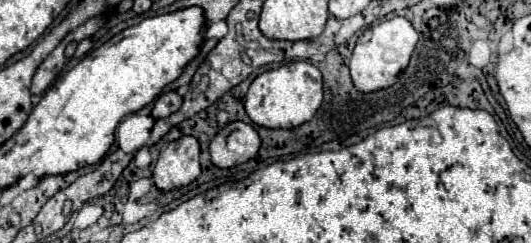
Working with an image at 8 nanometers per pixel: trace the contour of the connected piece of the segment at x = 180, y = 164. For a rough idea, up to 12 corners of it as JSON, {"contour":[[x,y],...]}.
{"contour":[[181,136],[153,168],[159,190],[187,186],[199,174],[199,142]]}

